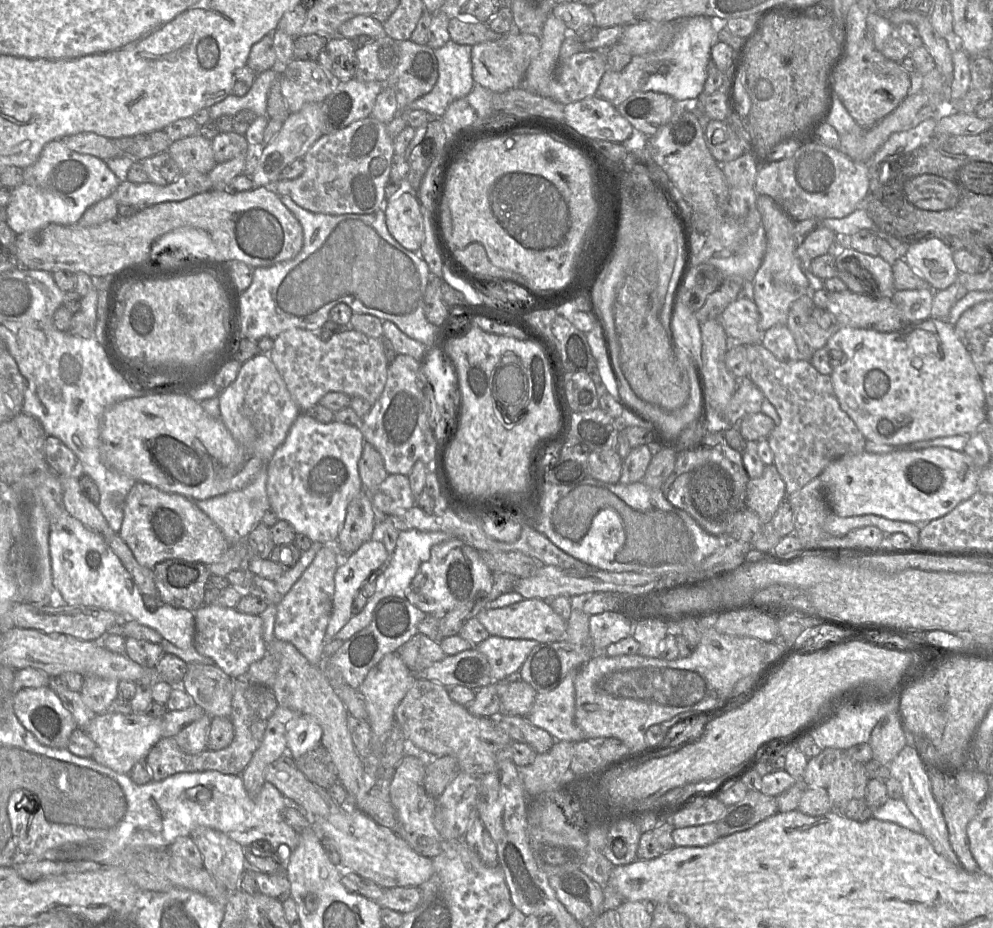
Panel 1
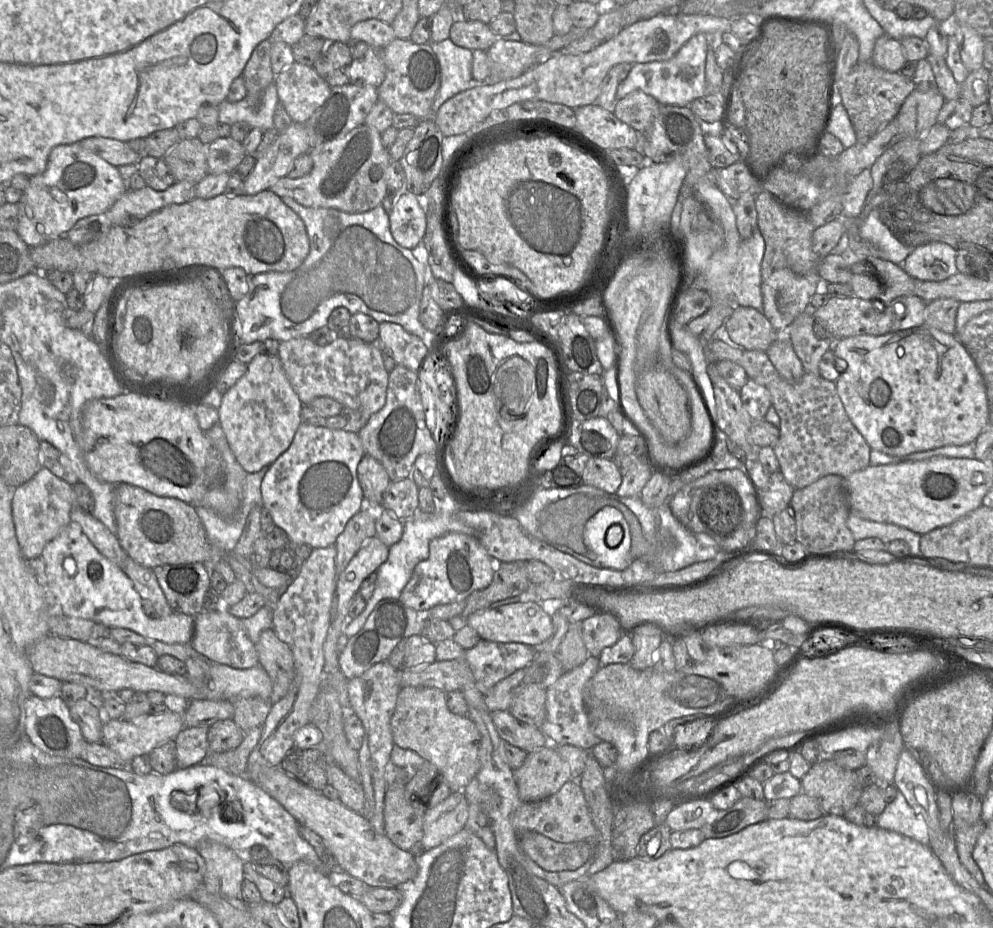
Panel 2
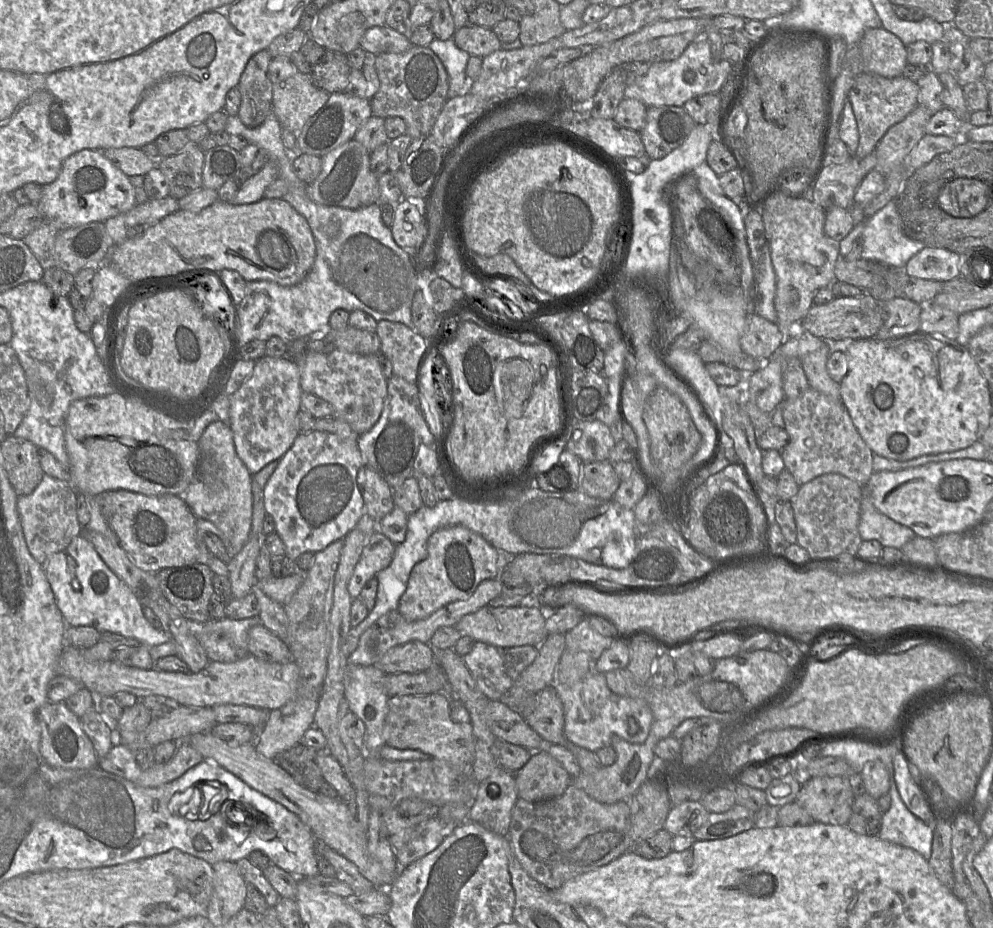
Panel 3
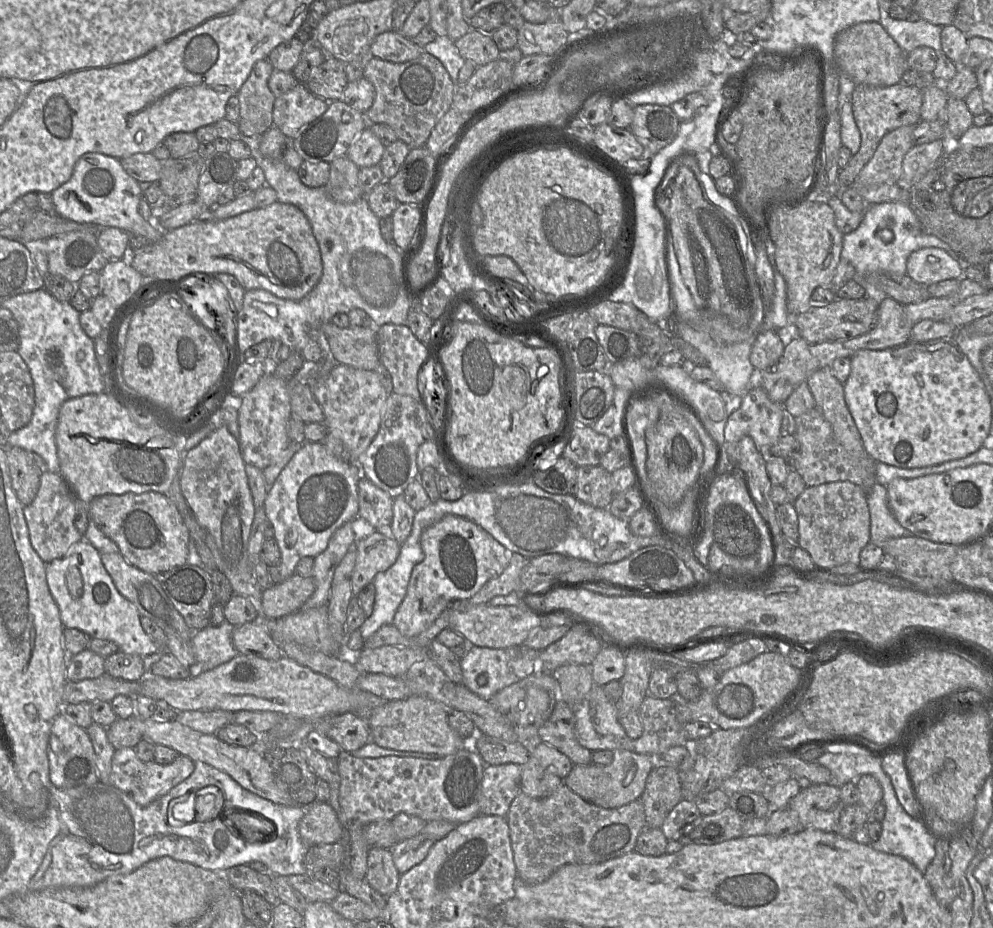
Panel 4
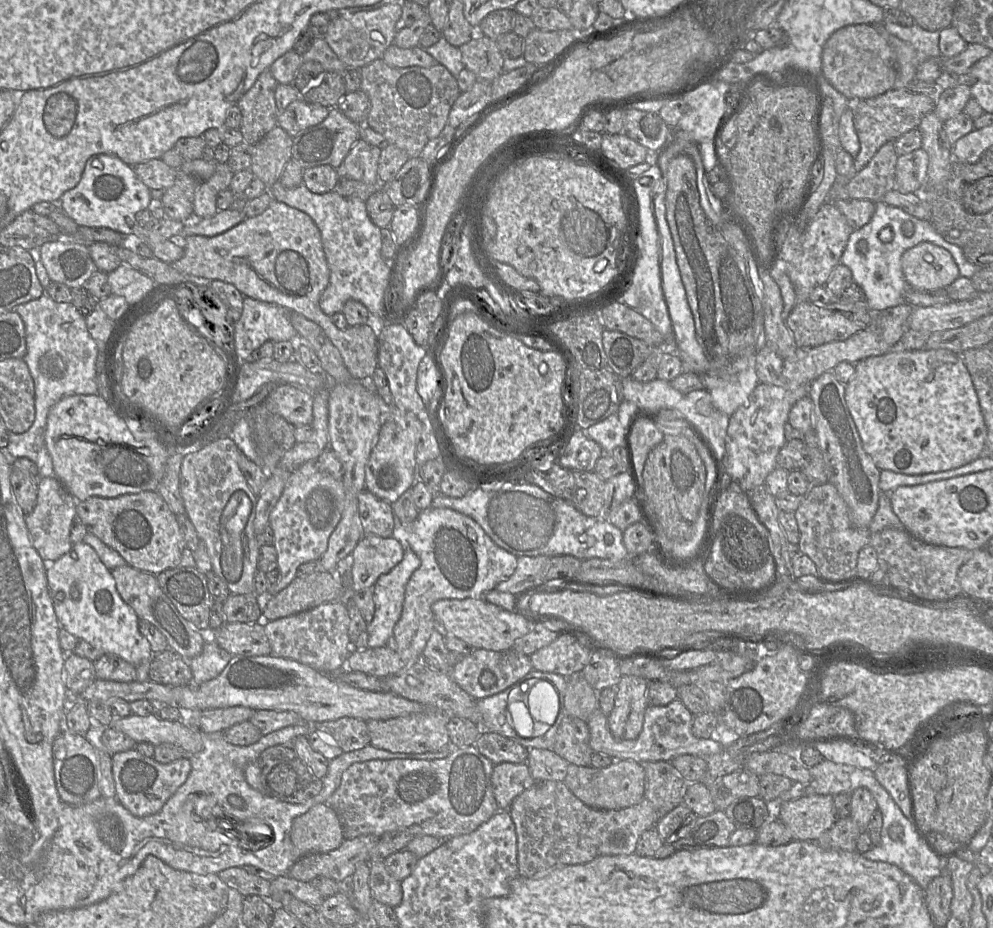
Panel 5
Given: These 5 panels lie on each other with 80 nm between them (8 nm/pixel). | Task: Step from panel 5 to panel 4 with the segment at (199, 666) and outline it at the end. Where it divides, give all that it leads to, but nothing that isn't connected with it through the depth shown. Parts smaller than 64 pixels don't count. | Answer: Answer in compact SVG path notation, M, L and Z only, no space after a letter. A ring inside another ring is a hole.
M225 621L220 625L209 624L194 631L192 651L195 656L195 672L211 670L233 659L239 652L232 643L235 626Z

